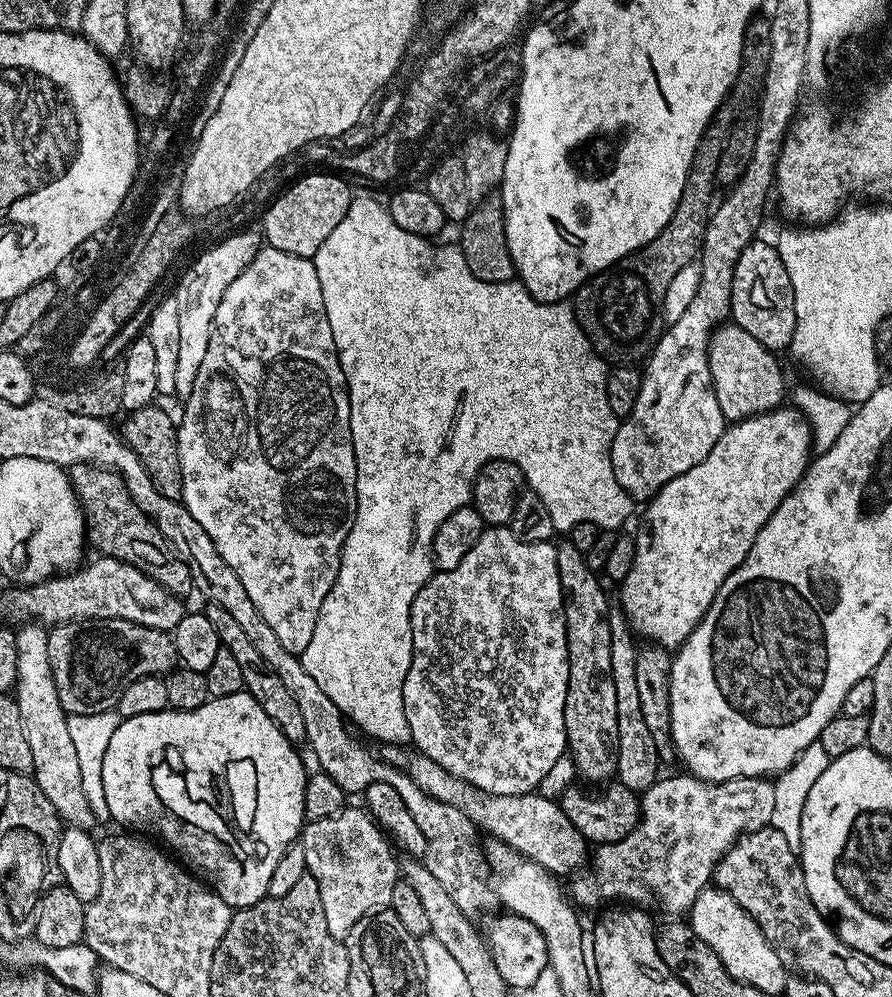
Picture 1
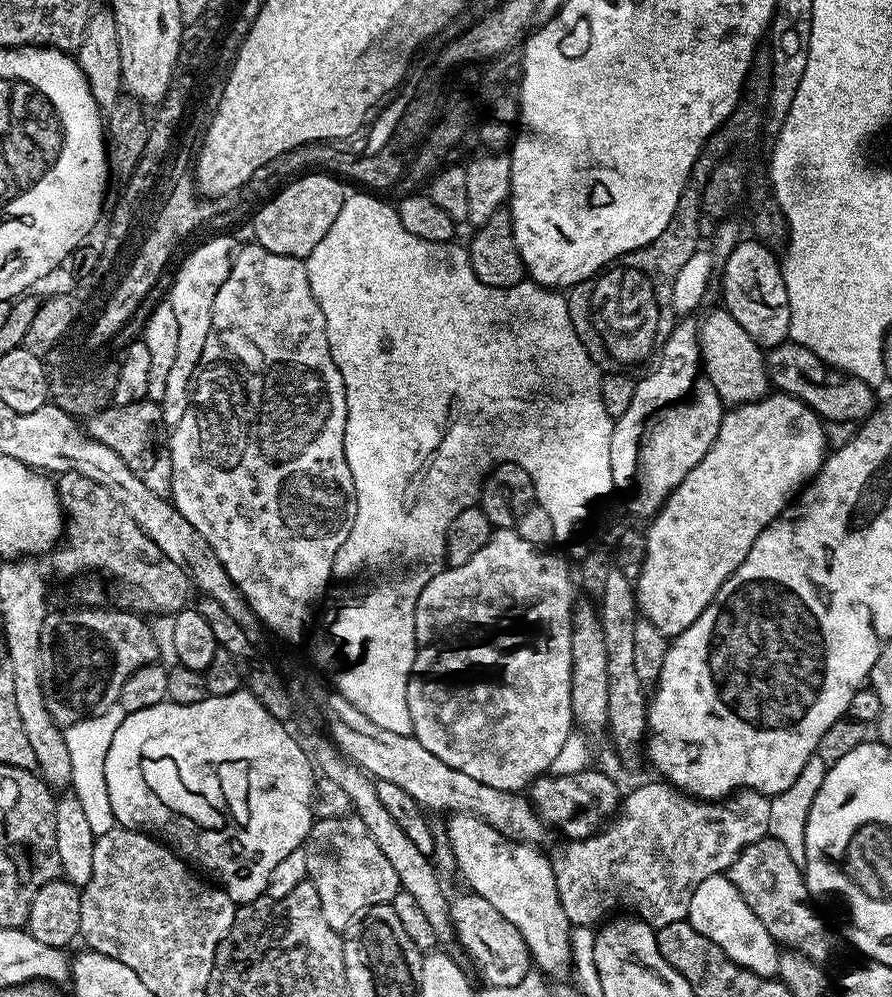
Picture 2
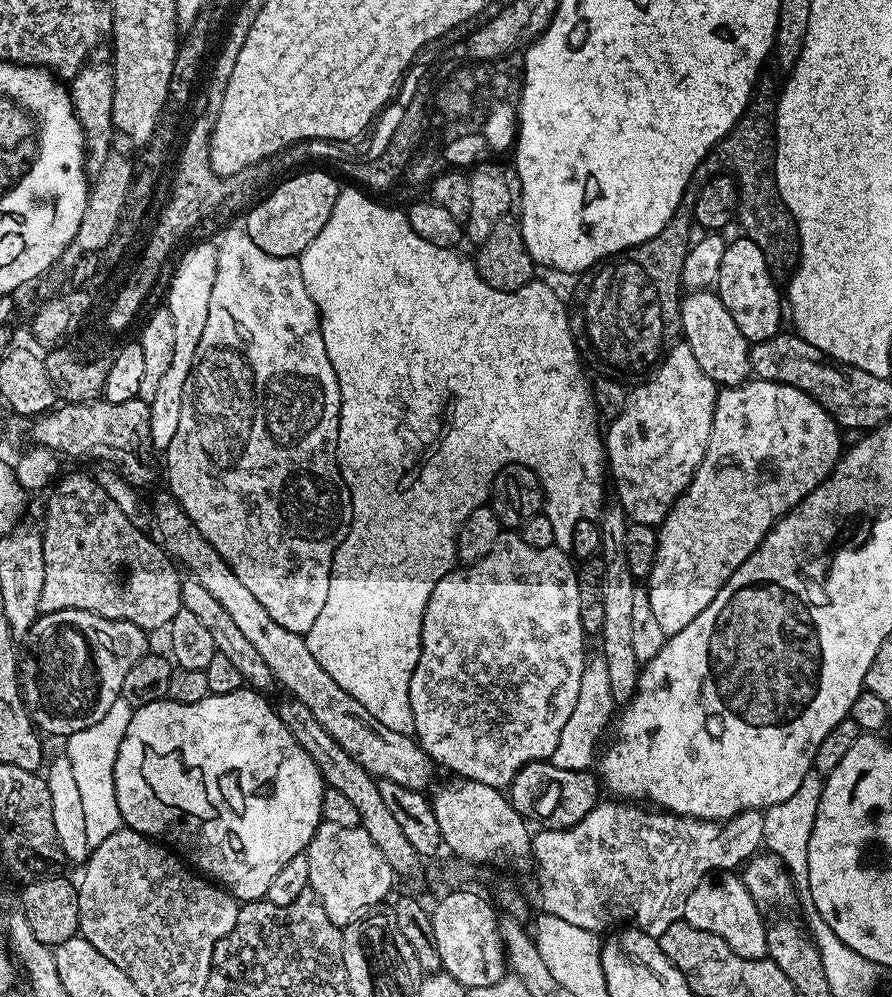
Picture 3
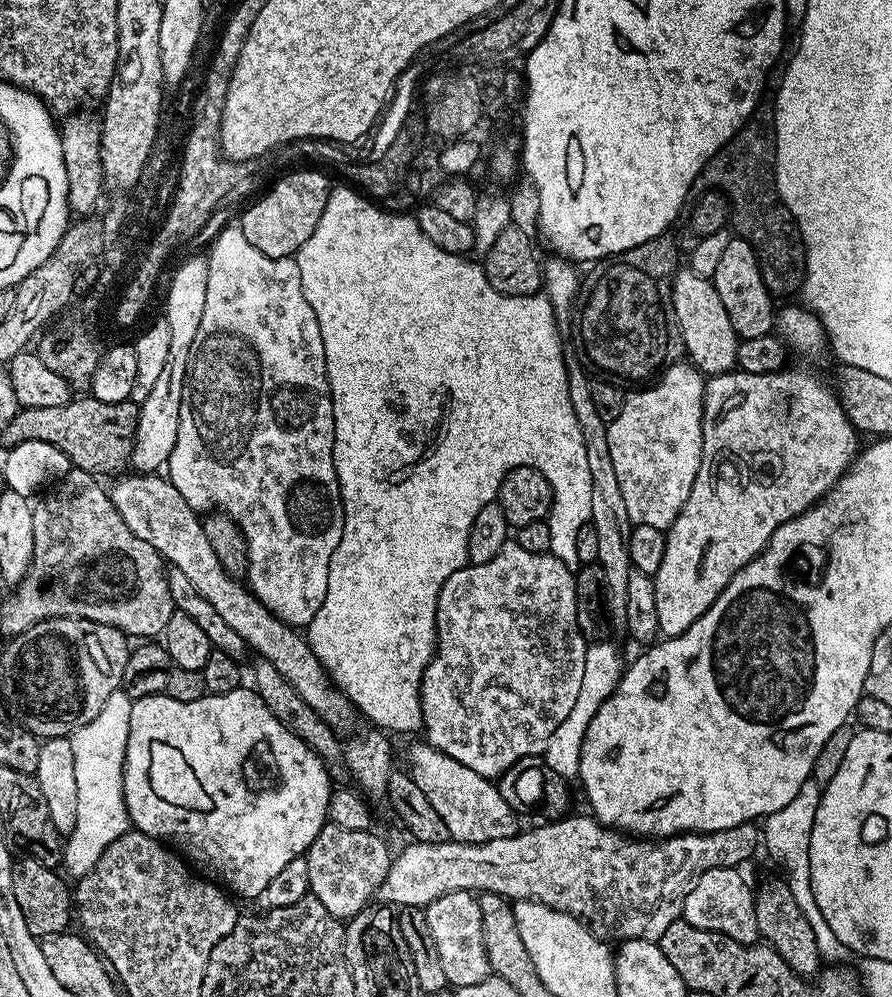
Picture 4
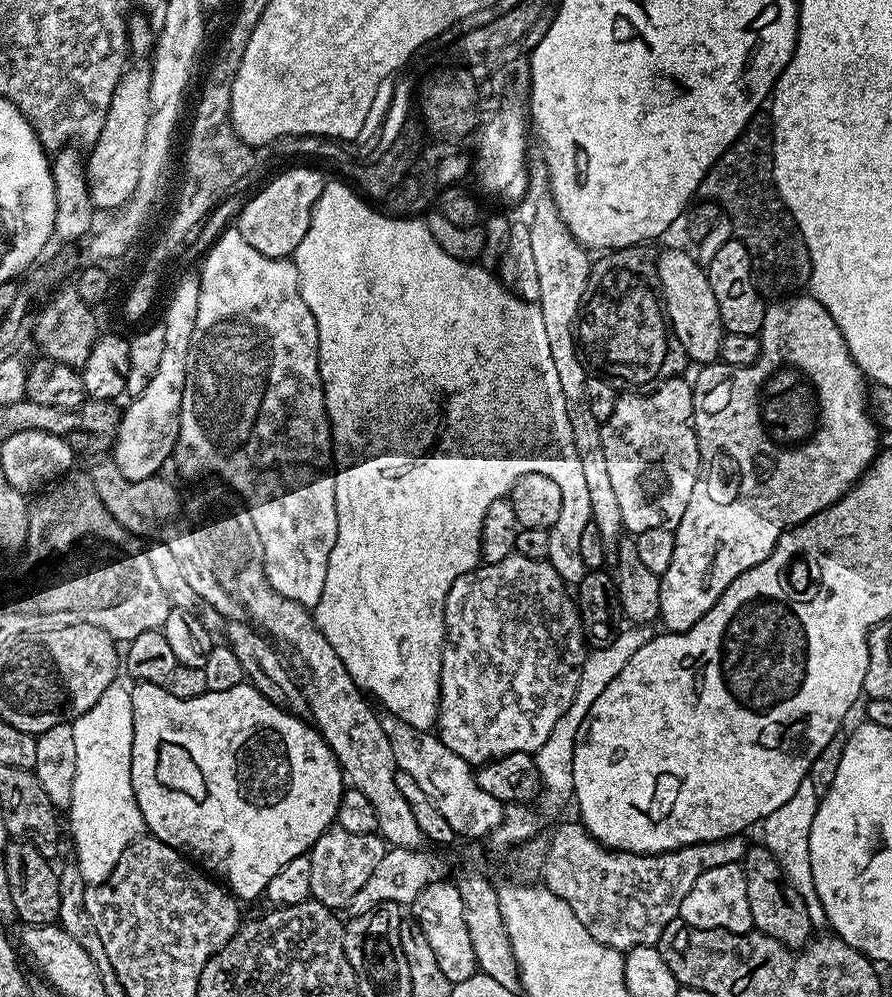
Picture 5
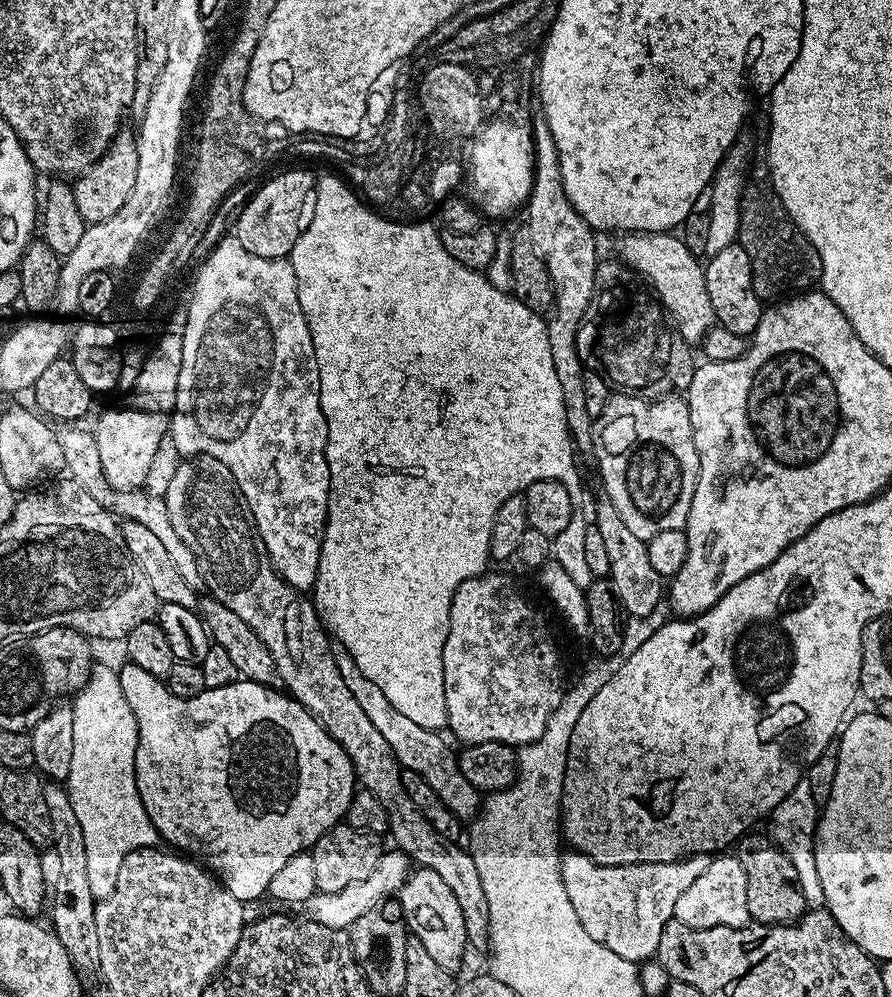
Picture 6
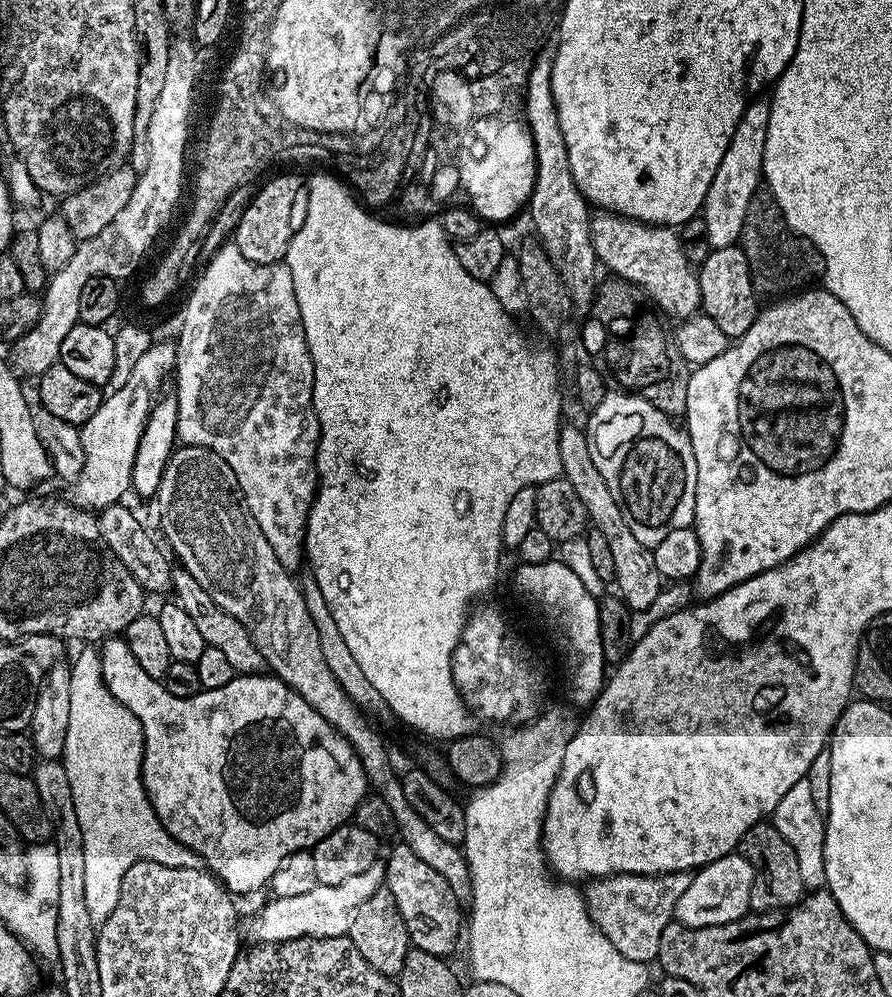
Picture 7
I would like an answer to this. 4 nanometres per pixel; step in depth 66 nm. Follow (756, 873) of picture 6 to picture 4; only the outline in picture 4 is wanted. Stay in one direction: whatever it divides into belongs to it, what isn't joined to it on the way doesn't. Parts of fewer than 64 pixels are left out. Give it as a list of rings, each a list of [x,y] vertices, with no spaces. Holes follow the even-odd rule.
[[[787,879],[764,880],[754,892],[756,902],[756,921],[760,931],[760,940],[769,944],[778,955],[790,966],[790,970],[799,976],[812,978],[821,971],[822,959],[818,952],[817,939],[814,938],[813,927],[806,922],[802,914],[802,906],[794,902],[794,894],[790,894]]]

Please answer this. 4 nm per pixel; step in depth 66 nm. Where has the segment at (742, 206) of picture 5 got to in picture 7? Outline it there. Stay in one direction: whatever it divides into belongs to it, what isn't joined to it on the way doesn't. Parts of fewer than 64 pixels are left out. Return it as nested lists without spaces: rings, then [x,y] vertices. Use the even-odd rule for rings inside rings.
[[[757,191],[752,197],[750,206],[746,210],[746,222],[742,222],[742,234],[738,247],[746,254],[746,262],[750,266],[750,282],[757,297],[787,298],[795,293],[811,289],[812,284],[821,279],[824,274],[824,254],[819,252],[816,245],[809,242],[807,236],[799,236],[786,222],[778,202],[767,191]]]

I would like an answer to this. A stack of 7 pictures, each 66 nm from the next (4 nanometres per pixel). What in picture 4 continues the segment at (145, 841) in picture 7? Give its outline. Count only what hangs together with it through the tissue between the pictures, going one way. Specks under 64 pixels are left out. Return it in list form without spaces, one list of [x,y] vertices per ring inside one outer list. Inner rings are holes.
[[[122,690],[113,692],[112,699],[98,710],[99,717],[94,718],[94,722],[86,722],[86,726],[71,733],[74,775],[78,782],[78,822],[63,845],[62,868],[65,873],[91,871],[110,844],[129,831],[130,821],[124,801],[124,759],[130,734],[128,710],[132,702]]]

